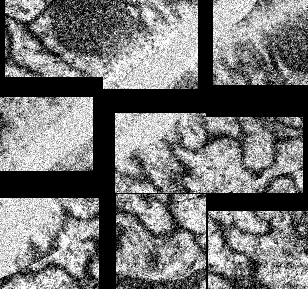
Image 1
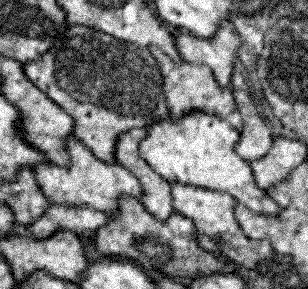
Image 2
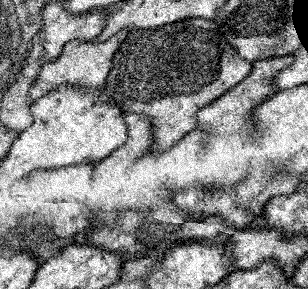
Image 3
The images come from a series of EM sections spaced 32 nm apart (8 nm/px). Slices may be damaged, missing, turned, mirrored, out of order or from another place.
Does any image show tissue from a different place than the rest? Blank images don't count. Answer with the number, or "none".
none

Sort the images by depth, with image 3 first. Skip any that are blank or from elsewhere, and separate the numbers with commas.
3, 2, 1

